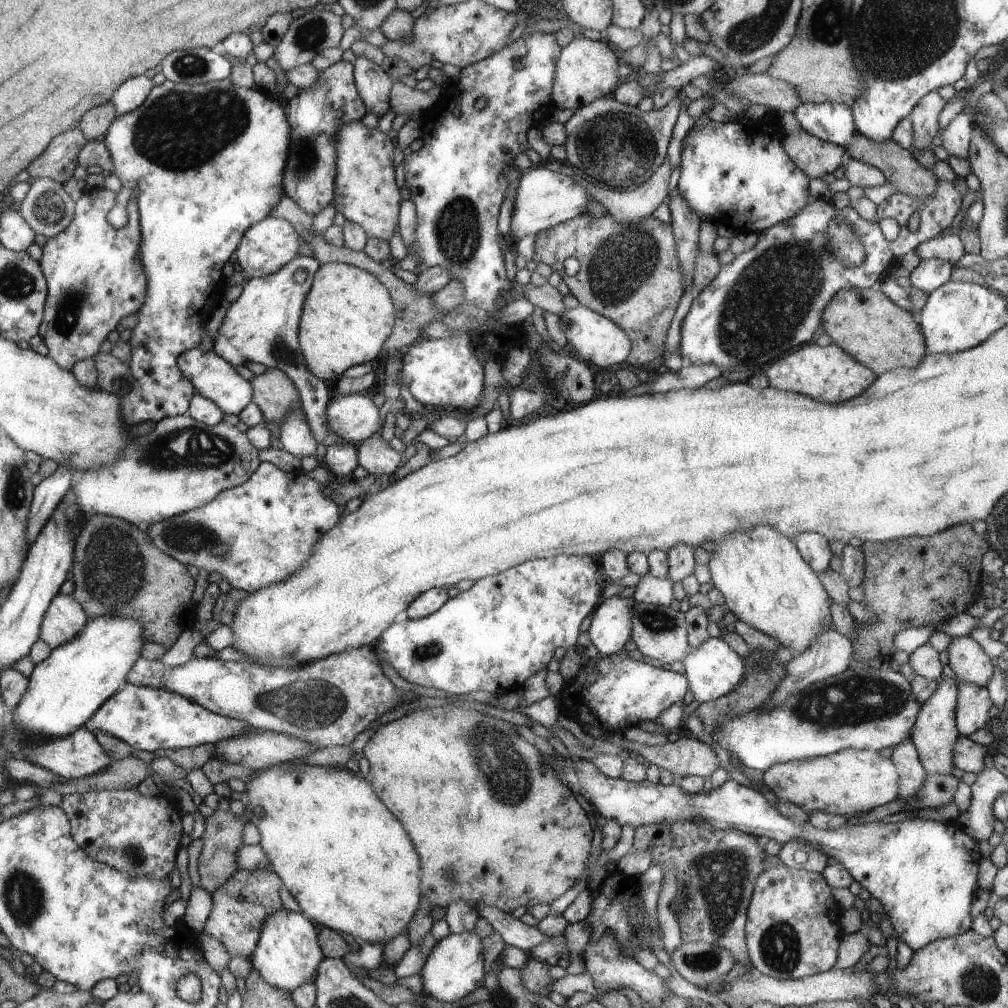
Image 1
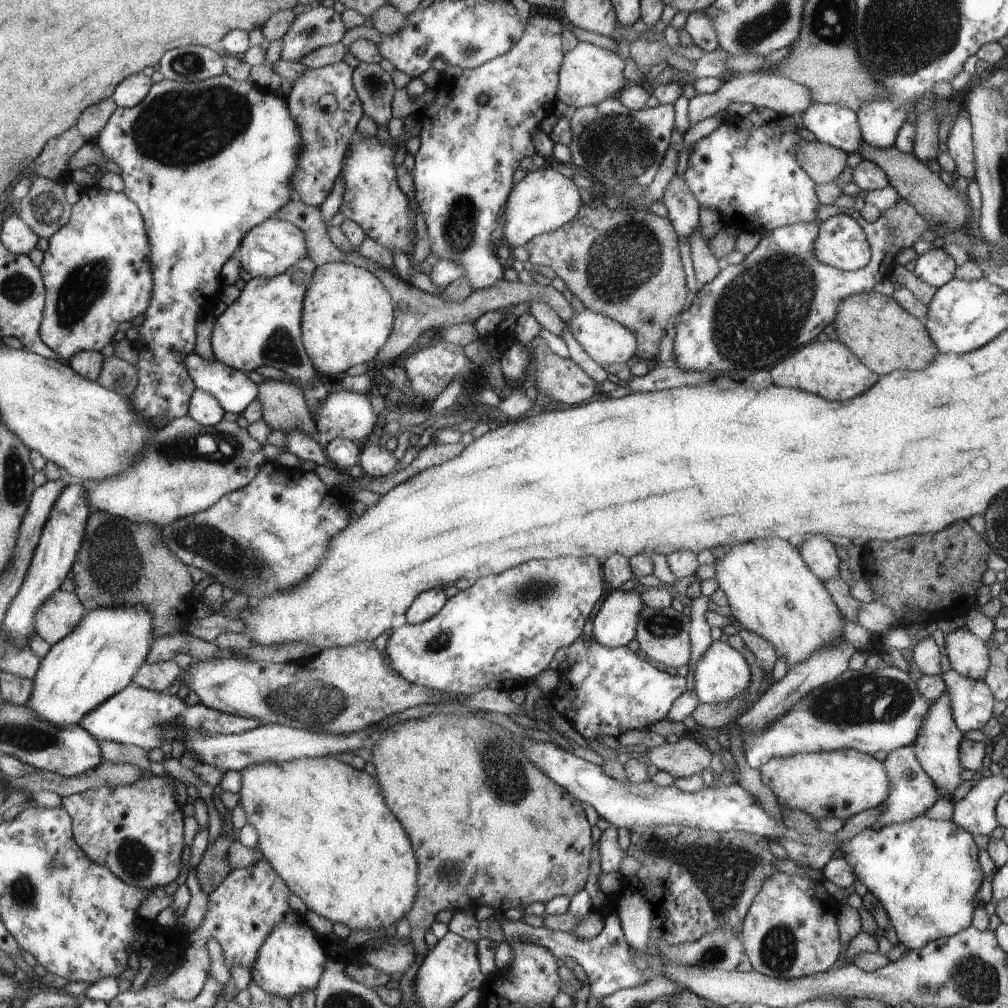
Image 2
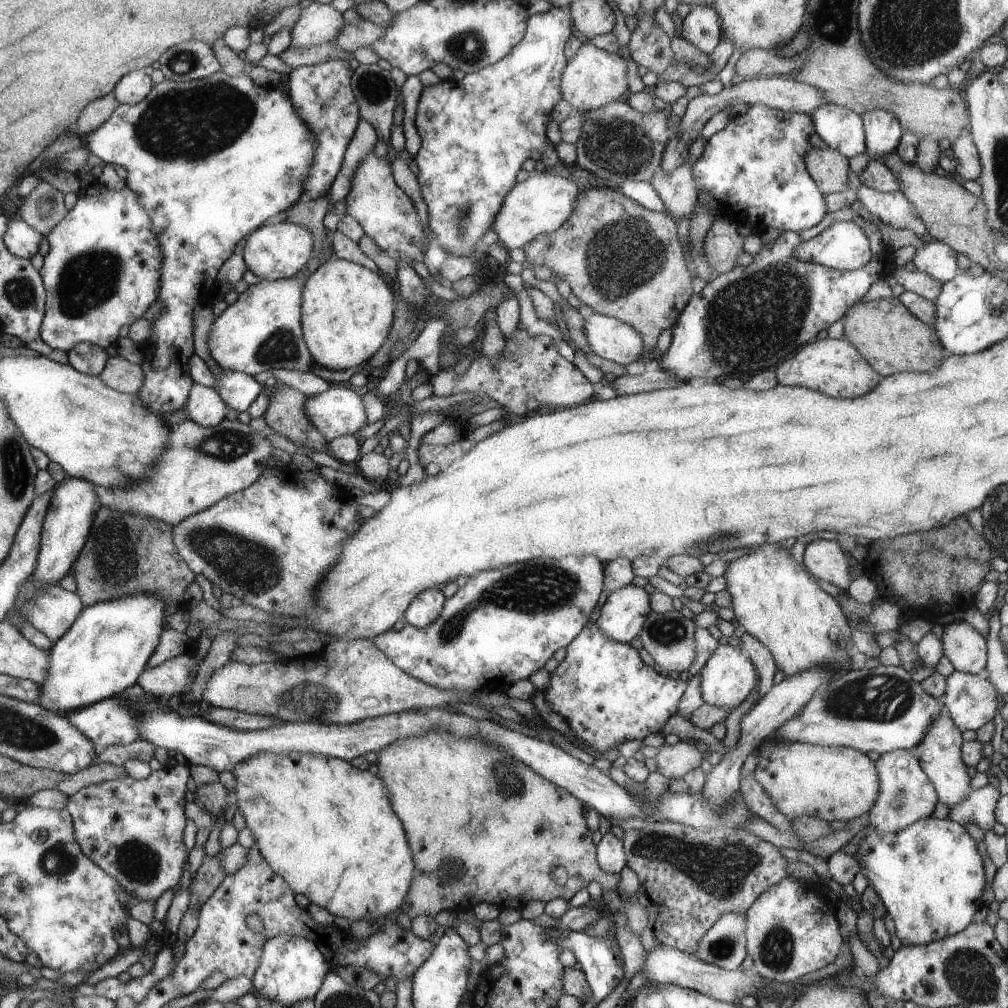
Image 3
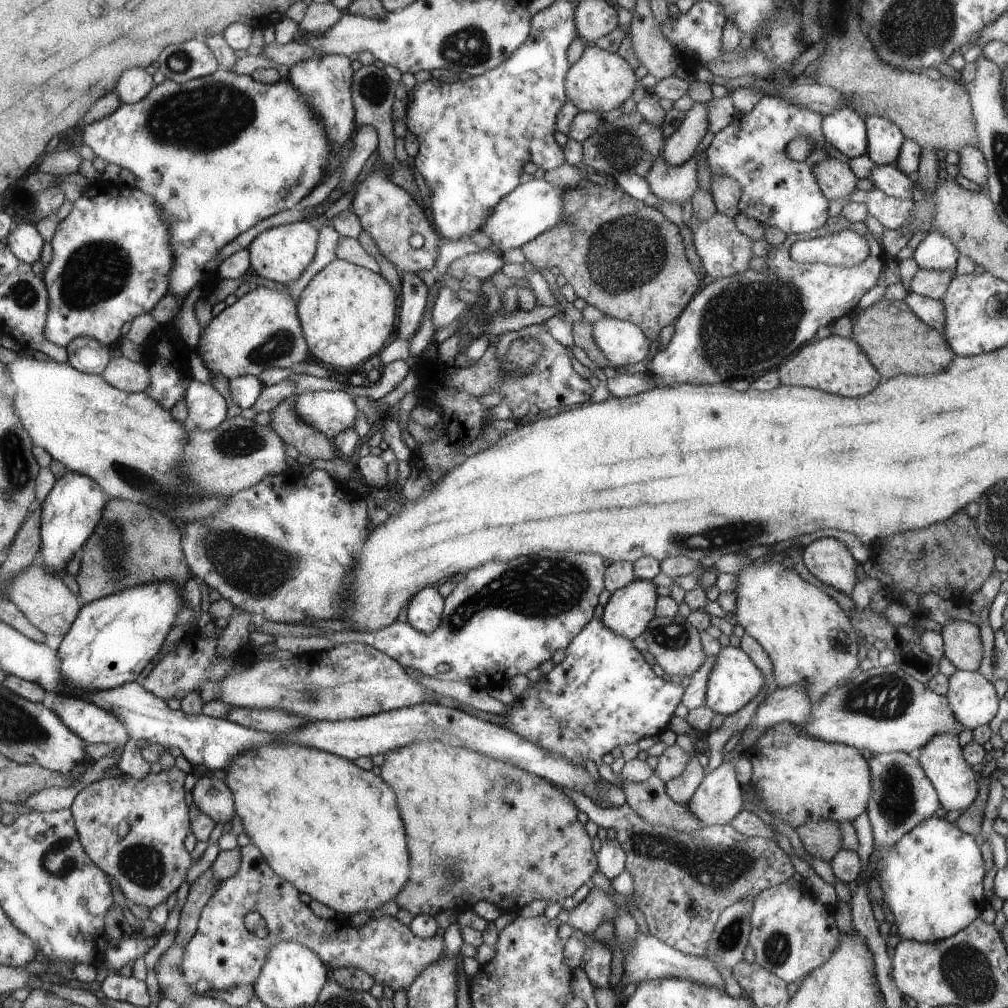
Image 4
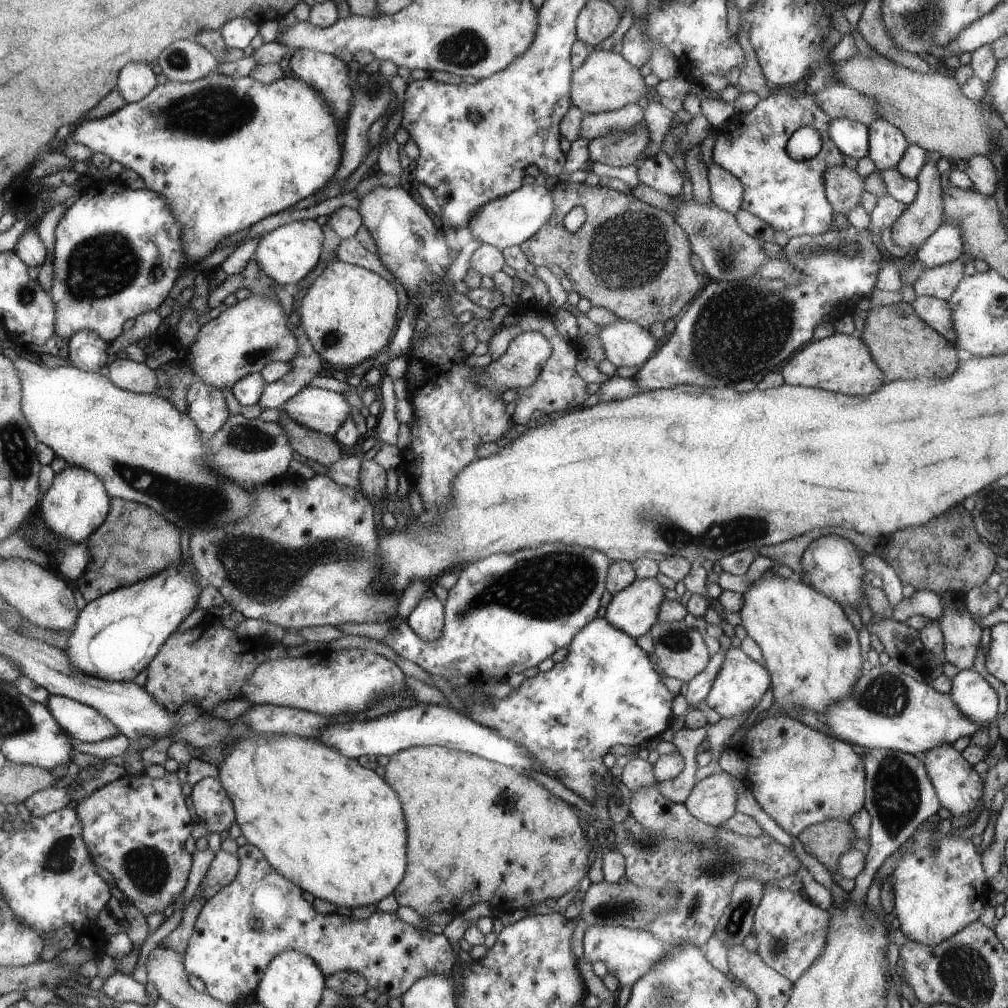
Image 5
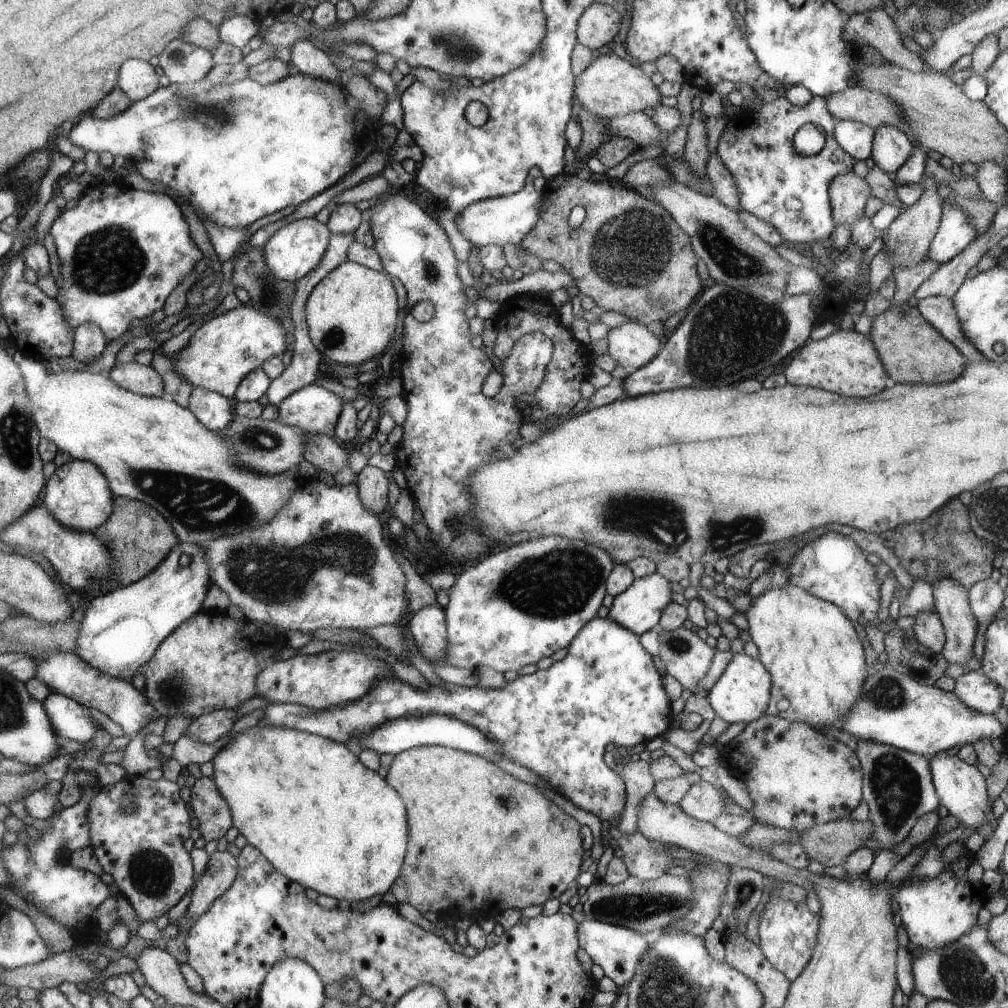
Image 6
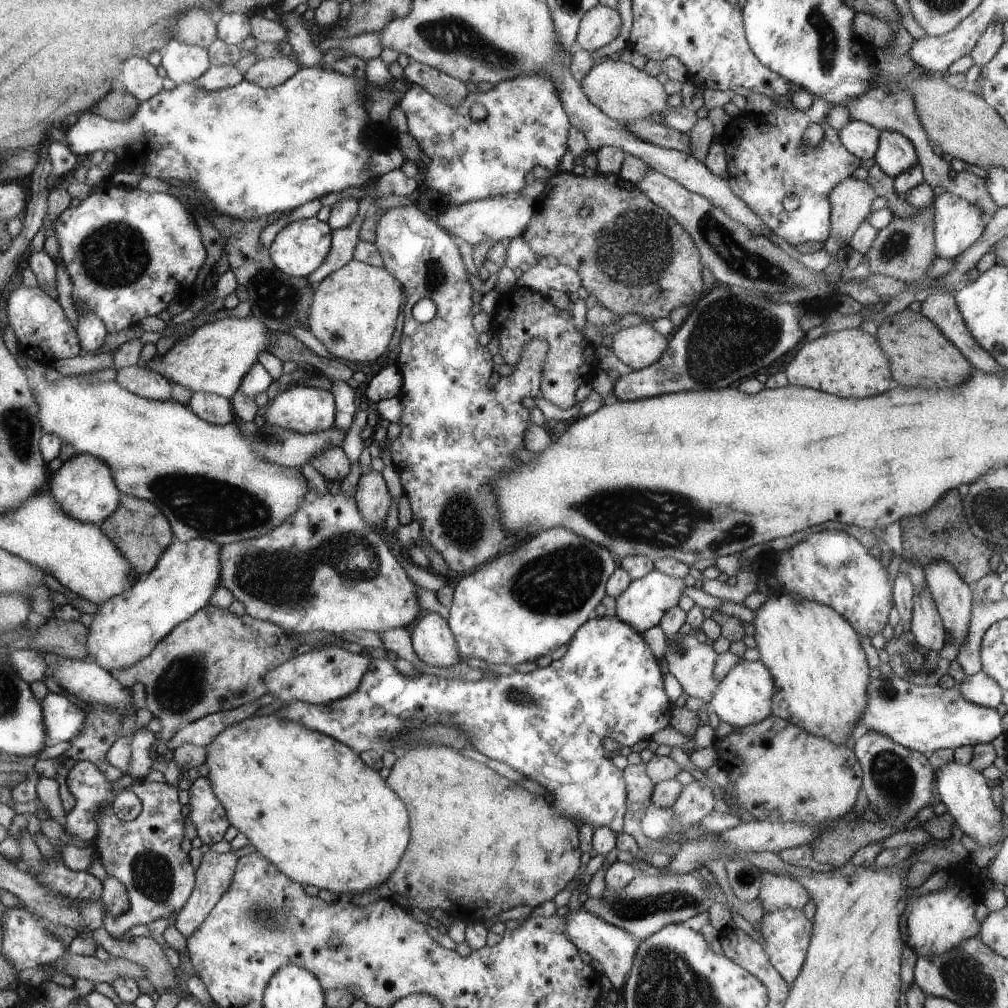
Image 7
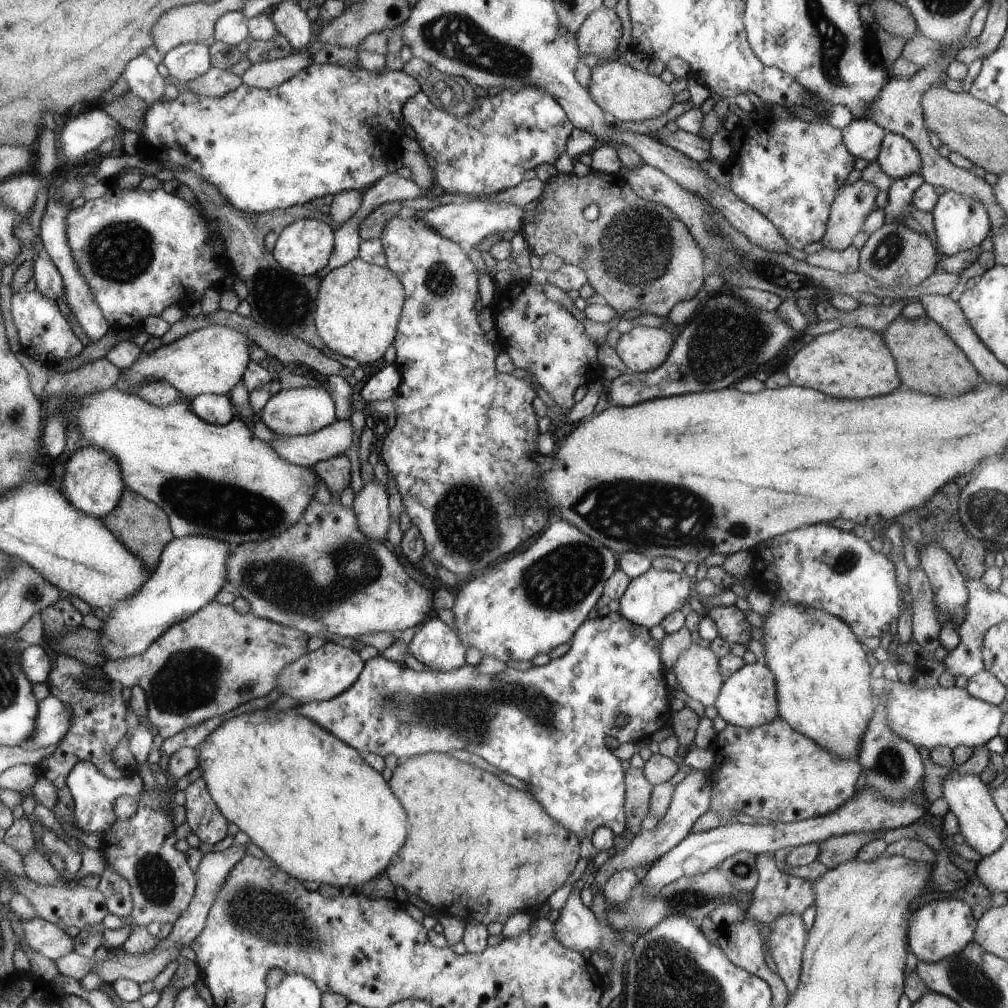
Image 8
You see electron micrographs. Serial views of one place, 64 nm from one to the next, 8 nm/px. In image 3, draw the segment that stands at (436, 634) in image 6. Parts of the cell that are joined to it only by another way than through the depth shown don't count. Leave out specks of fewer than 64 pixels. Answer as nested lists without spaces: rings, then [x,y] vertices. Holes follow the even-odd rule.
[[[434,588],[422,591],[404,614],[408,624],[419,629],[430,626],[444,610],[444,600],[444,594]]]

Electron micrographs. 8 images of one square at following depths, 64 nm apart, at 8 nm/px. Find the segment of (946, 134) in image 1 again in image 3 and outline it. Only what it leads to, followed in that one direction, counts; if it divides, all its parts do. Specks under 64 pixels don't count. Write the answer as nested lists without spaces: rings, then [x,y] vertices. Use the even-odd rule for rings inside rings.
[[[962,132],[951,144],[954,158],[958,165],[955,168],[955,176],[959,180],[977,181],[982,174],[980,154],[972,140],[971,132]]]

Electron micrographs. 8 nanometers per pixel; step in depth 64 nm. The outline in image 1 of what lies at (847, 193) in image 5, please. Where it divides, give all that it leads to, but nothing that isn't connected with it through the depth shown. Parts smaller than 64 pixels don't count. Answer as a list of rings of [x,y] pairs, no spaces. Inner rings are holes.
[[[808,132],[786,134],[785,150],[811,179],[833,174],[842,164],[845,148],[818,140]]]

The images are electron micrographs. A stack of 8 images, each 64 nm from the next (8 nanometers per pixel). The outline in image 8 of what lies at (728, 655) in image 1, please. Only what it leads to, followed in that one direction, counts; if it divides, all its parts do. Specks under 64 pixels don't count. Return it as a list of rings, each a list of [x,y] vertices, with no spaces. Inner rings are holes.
[[[760,661],[745,664],[742,668],[736,670],[732,676],[725,678],[721,694],[718,695],[712,708],[727,724],[749,729],[770,724],[772,720],[779,717],[777,681],[773,671],[768,665]]]

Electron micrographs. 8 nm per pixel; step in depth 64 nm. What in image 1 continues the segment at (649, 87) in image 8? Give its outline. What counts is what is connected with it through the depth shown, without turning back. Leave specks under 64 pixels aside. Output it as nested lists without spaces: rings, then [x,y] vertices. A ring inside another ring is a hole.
[[[576,38],[561,48],[561,55],[557,58],[556,78],[554,78],[554,102],[558,108],[574,111],[588,106],[596,99],[608,96],[618,86],[618,56],[606,46],[606,42],[592,39]]]

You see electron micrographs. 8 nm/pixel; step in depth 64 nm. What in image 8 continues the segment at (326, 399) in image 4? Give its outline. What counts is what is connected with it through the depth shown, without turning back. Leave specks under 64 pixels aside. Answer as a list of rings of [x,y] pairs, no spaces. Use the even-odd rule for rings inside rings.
[[[324,386],[282,389],[270,397],[258,416],[269,430],[280,436],[314,434],[337,420],[334,399]]]

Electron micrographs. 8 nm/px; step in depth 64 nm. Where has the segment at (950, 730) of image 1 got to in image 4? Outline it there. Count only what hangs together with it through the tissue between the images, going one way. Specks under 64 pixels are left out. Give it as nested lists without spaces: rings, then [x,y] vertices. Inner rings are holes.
[[[950,732],[937,734],[916,755],[928,780],[936,790],[939,803],[946,811],[966,810],[976,800],[978,793],[976,772],[963,757],[962,747],[956,734],[950,734]]]

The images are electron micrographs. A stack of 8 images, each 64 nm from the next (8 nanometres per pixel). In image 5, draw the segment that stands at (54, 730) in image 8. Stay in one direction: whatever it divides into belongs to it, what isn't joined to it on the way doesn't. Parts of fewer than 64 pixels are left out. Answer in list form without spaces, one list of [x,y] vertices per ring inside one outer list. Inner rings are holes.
[[[50,695],[45,705],[58,721],[58,726],[74,740],[100,742],[121,734],[109,718],[71,698]]]

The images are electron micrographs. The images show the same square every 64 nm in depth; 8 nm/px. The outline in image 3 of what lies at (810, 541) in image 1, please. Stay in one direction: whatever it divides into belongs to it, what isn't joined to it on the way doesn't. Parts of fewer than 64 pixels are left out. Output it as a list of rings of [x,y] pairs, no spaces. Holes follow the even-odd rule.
[[[816,539],[806,545],[803,555],[804,566],[818,580],[826,580],[830,584],[847,592],[852,582],[849,569],[848,553],[844,552],[838,541]]]

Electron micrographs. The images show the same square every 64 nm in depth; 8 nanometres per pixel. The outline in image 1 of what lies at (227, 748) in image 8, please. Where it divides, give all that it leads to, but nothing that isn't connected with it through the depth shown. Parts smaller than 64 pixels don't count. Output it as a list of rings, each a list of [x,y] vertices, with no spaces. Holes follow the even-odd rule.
[[[284,763],[271,768],[256,770],[254,776],[250,780],[246,780],[246,791],[243,799],[246,818],[258,828],[260,832],[259,845],[270,861],[271,870],[281,877],[282,884],[294,896],[302,913],[305,913],[310,920],[316,920],[318,924],[336,930],[336,932],[344,932],[348,936],[354,936],[360,942],[387,943],[396,938],[398,934],[404,934],[408,931],[408,926],[414,919],[414,914],[418,912],[418,906],[421,904],[421,859],[416,852],[416,848],[414,848],[414,844],[408,838],[408,833],[402,828],[402,824],[392,816],[390,809],[386,808],[385,803],[374,792],[374,784],[360,773],[346,769],[334,765]]]

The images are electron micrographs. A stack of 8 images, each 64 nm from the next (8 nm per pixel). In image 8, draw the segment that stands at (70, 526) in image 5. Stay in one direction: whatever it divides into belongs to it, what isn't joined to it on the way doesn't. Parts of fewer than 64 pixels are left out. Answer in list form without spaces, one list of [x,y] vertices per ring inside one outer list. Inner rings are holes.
[[[82,446],[66,459],[66,472],[62,478],[62,490],[59,490],[70,502],[84,514],[94,518],[104,518],[121,502],[125,481],[122,478],[120,462],[104,448],[98,446]]]

